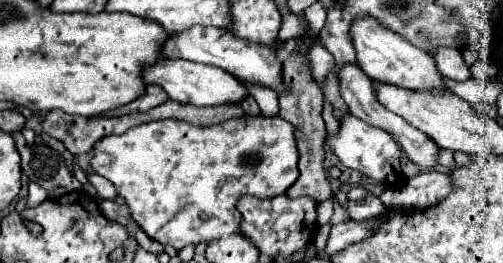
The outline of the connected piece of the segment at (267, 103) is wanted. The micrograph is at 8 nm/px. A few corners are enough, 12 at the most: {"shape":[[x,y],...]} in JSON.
{"shape":[[248,86],[264,116],[278,116],[278,96],[268,88]]}

